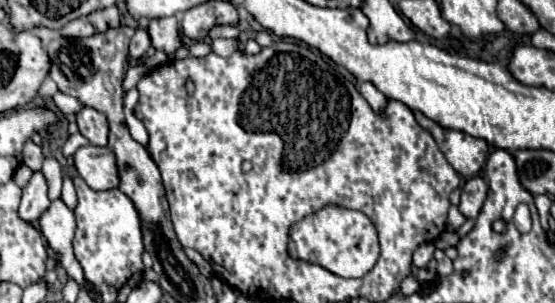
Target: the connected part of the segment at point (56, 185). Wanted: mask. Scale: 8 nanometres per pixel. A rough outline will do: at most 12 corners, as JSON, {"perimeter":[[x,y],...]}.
{"perimeter":[[44,159],[42,173],[50,181],[48,197],[60,199],[62,167],[56,159]]}

